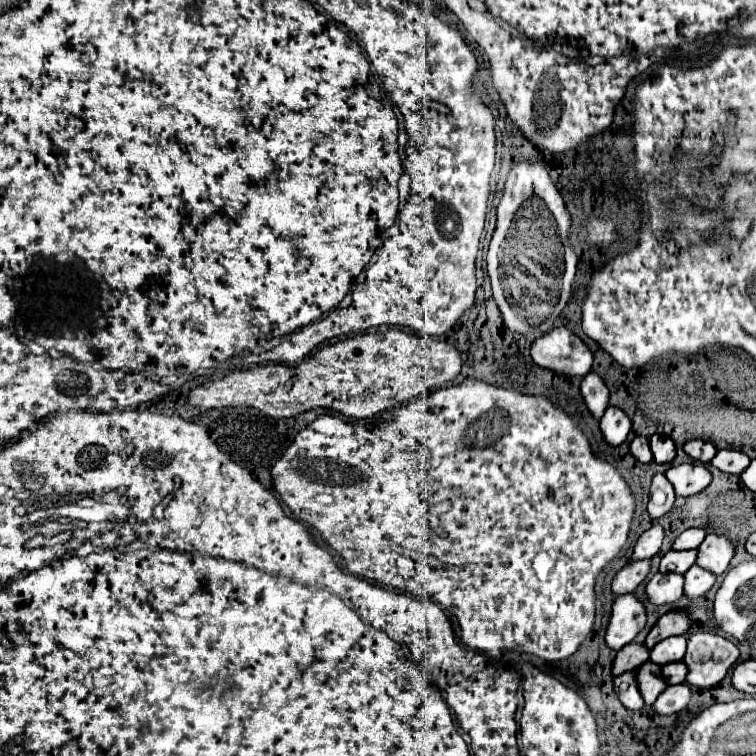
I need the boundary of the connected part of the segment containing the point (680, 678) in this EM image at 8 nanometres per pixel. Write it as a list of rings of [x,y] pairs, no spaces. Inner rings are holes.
[[[683,661],[679,663],[667,663],[661,667],[663,669],[663,677],[669,685],[675,685],[675,683],[685,683],[685,677],[687,677],[687,665]]]

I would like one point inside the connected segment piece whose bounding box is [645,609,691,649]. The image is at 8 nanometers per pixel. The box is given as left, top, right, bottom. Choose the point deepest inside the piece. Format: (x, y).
(677, 622)

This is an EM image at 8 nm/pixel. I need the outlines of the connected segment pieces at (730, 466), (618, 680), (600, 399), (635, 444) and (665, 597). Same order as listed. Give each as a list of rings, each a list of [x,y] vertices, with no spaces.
[[[721,449],[717,451],[717,455],[711,459],[711,463],[725,471],[725,473],[733,473],[733,475],[739,475],[743,473],[743,469],[749,467],[749,457],[743,453],[743,451],[733,451],[733,449]]]
[[[627,671],[623,675],[617,675],[615,677],[615,689],[617,689],[617,695],[621,699],[621,703],[631,709],[631,711],[637,711],[645,705],[639,689],[637,689],[637,675],[635,671]]]
[[[591,371],[583,377],[581,393],[583,393],[583,399],[589,407],[589,411],[593,413],[593,417],[601,419],[601,413],[605,413],[605,409],[609,405],[609,389],[595,371]]]
[[[637,435],[637,437],[631,441],[631,455],[633,455],[637,461],[641,461],[641,463],[651,463],[651,461],[653,461],[653,453],[651,453],[651,447],[649,447],[649,439]]]
[[[657,573],[649,583],[647,583],[647,595],[651,603],[663,605],[663,603],[673,603],[683,595],[683,575],[675,573]]]

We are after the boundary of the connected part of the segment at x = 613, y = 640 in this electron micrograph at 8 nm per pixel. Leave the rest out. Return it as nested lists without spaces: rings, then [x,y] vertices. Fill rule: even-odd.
[[[633,593],[619,595],[613,603],[613,613],[607,627],[605,643],[611,649],[619,651],[639,635],[639,631],[645,627],[645,621],[647,621],[647,611],[641,599]]]

